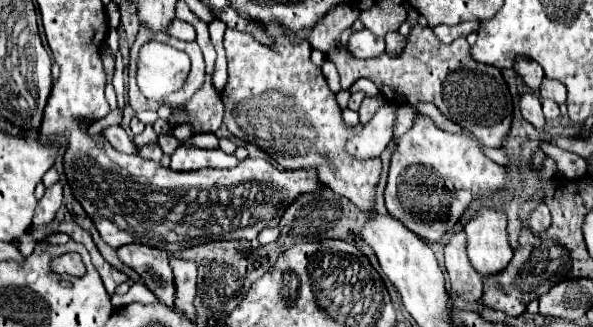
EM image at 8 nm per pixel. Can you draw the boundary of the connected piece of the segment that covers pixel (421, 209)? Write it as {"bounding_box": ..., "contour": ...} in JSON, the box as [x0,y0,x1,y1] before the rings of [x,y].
{"bounding_box":[384,113,510,243],"contour":[[[420,113],[414,125],[396,139],[384,199],[388,213],[412,229],[412,233],[418,233],[418,237],[430,243],[440,243],[456,227],[474,199],[490,197],[508,181],[510,169],[488,159],[476,139],[448,133],[428,115]]]}

